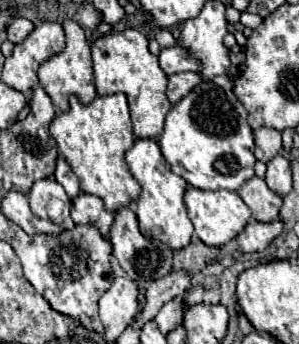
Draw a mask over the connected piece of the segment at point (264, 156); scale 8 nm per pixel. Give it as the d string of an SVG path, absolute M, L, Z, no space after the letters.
M259 127L253 131L255 135L255 157L263 163L271 161L281 149L281 133L271 127Z

